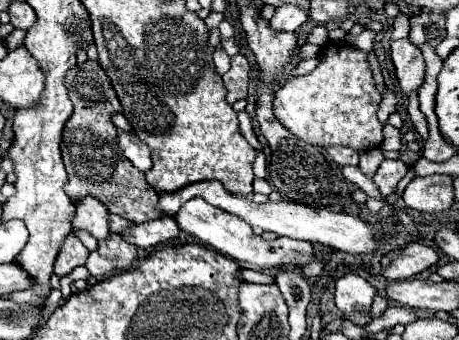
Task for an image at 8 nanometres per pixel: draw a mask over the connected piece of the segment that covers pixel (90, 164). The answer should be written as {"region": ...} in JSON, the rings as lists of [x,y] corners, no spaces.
{"region":[[[88,61],[82,67],[76,65],[66,77],[66,87],[74,103],[74,115],[66,121],[62,133],[62,159],[68,171],[68,183],[64,185],[66,195],[72,201],[94,197],[112,213],[132,223],[146,223],[164,217],[166,213],[158,209],[158,193],[146,183],[144,173],[124,157],[122,149],[118,149],[116,127],[110,121],[110,113],[122,111],[122,107],[100,65]]]}

